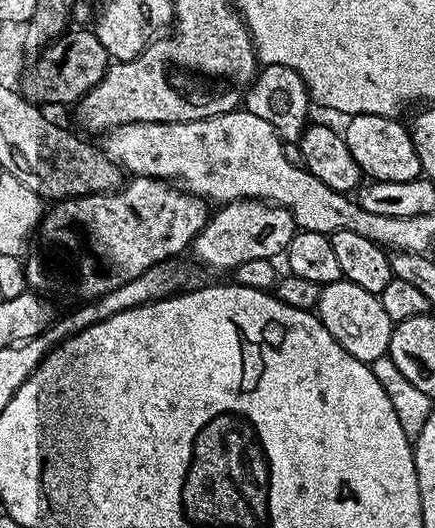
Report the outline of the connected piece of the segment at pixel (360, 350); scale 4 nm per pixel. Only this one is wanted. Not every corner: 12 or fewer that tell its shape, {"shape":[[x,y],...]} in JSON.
{"shape":[[328,282],[320,323],[358,360],[387,355],[393,323],[377,295]]}

